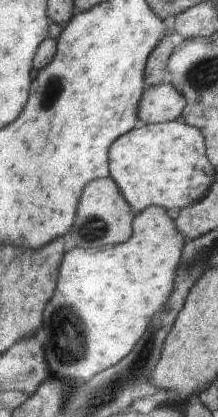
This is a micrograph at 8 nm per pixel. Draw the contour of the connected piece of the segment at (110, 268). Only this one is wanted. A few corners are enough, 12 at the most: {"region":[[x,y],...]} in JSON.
{"region":[[167,210],[65,255],[35,335],[85,382],[130,354],[186,242]]}

